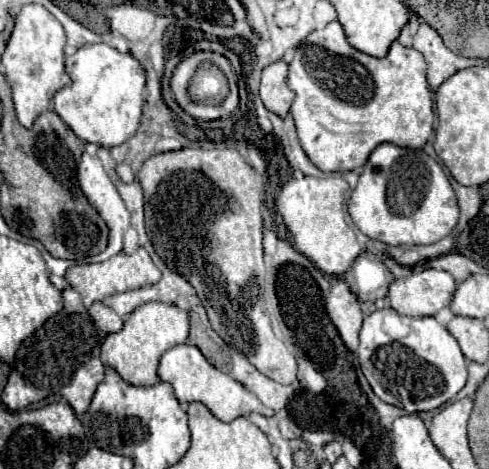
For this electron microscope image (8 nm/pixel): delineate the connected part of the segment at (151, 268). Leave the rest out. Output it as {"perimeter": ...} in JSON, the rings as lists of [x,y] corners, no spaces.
{"perimeter":[[[139,248],[135,254],[117,254],[101,264],[83,264],[83,266],[71,266],[65,274],[71,288],[75,288],[81,294],[81,302],[85,308],[89,308],[97,300],[105,300],[111,294],[127,292],[135,288],[143,288],[145,284],[155,284],[161,278],[161,272],[153,264],[151,256],[145,252],[145,248]]]}

